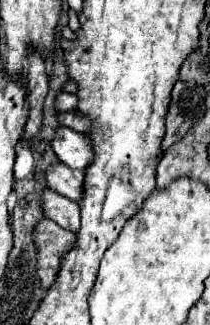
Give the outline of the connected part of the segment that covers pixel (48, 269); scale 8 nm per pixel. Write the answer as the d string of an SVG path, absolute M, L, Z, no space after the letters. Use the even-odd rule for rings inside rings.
M49 218L39 222L39 230L35 232L35 244L39 246L37 274L41 278L43 288L47 288L55 282L55 278L61 270L63 256L71 250L71 246L75 246L75 240L77 240L75 232L63 230Z

